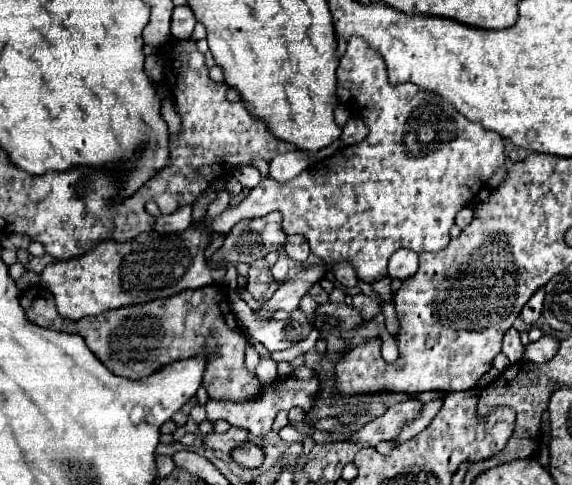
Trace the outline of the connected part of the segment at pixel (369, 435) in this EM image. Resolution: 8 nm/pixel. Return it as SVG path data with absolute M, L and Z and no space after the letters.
M407 399L403 403L391 405L385 411L385 415L381 415L379 419L367 423L361 431L357 431L351 437L351 443L365 443L365 445L375 447L381 441L395 439L401 433L403 425L407 421L411 421L421 411L421 407L423 407L423 403L415 401L415 399Z

